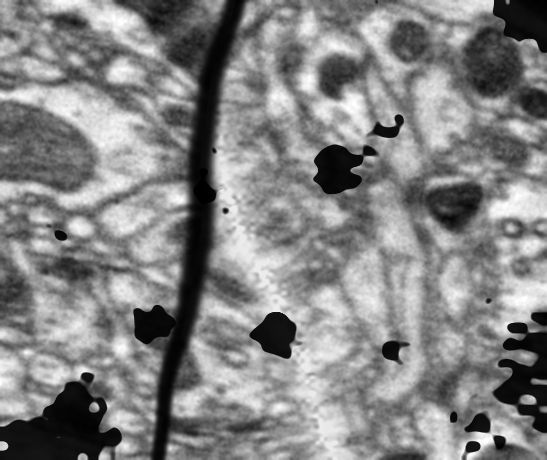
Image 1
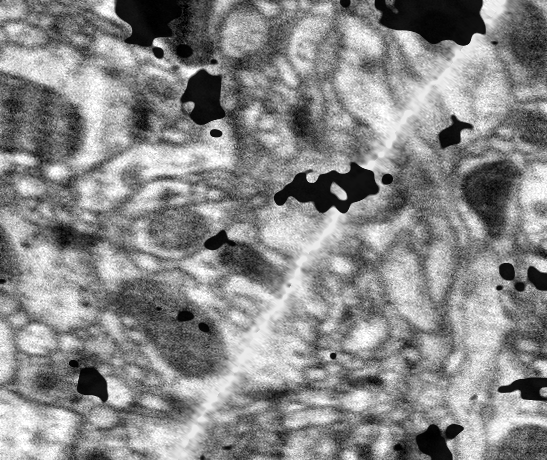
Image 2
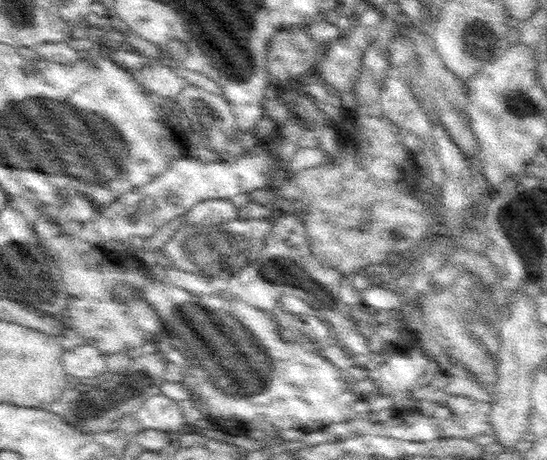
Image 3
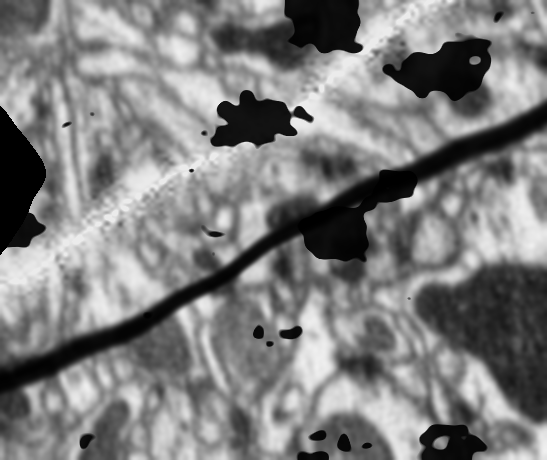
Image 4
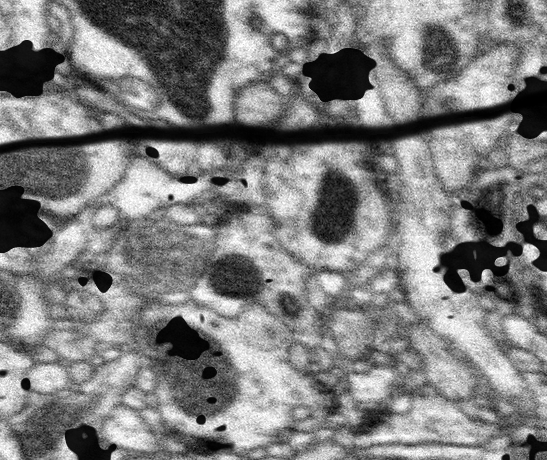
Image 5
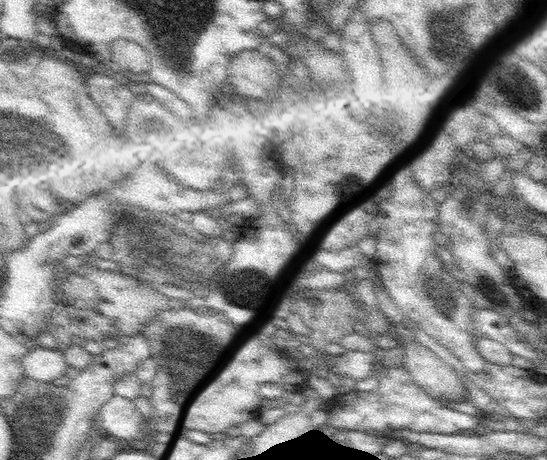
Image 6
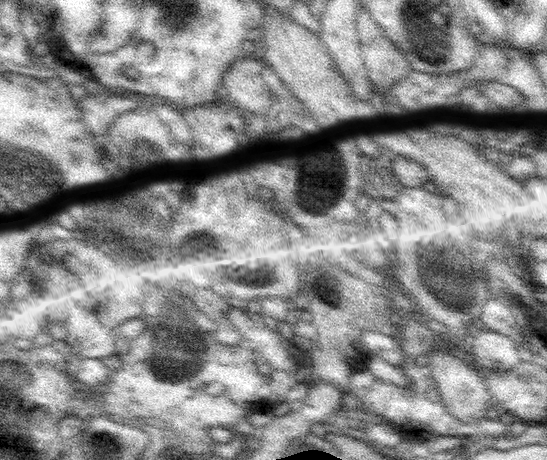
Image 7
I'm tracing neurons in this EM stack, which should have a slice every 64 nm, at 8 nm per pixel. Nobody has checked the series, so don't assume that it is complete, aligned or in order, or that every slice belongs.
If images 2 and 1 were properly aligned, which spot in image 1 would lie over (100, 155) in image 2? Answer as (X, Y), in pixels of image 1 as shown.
(116, 186)

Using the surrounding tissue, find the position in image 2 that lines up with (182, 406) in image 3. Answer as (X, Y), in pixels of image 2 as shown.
(132, 386)

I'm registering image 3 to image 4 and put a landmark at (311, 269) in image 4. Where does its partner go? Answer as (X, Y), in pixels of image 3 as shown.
(275, 181)

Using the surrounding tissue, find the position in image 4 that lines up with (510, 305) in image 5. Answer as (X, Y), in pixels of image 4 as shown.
(202, 29)

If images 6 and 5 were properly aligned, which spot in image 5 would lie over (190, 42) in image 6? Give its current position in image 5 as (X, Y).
(200, 82)

